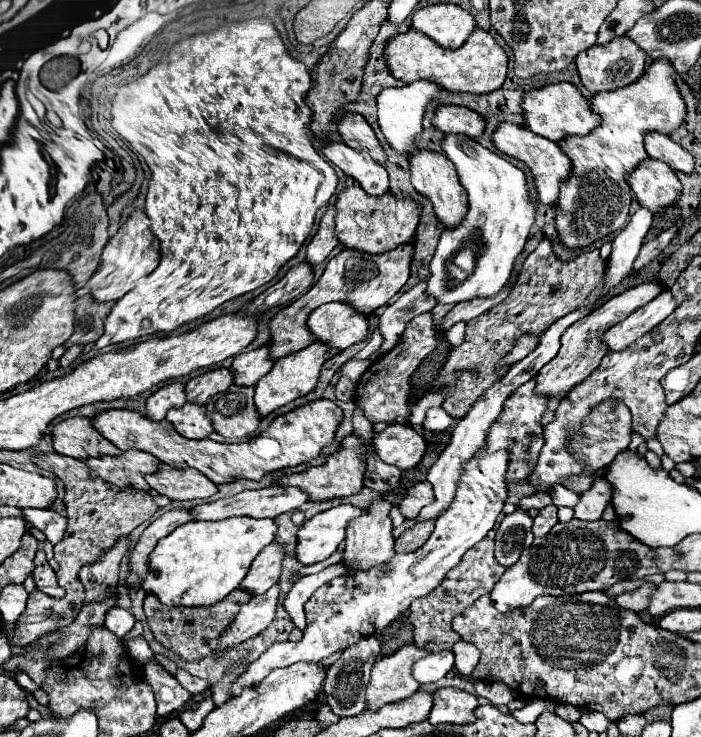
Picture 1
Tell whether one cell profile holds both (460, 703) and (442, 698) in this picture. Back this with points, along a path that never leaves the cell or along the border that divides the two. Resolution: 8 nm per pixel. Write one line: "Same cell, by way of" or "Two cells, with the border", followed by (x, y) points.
Same cell, by way of (452, 698)

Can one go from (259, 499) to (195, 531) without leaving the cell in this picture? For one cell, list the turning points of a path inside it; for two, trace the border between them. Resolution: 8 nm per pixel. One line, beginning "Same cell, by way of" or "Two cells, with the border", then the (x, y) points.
Two cells, with the border (195, 520), (216, 521), (223, 520), (224, 518), (233, 518), (238, 516), (245, 516), (255, 519), (274, 519)

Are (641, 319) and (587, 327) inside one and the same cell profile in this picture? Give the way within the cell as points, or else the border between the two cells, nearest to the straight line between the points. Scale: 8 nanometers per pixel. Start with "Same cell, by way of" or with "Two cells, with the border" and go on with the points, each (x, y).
Two cells, with the border (609, 351), (608, 345), (602, 342), (602, 336), (614, 324), (618, 325), (622, 320), (628, 318), (632, 312), (649, 304), (654, 298), (658, 297)

